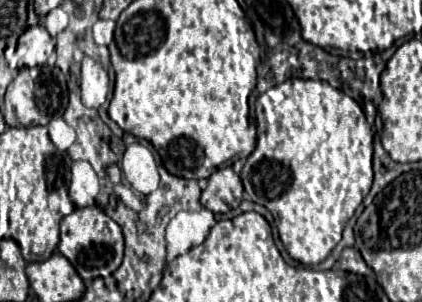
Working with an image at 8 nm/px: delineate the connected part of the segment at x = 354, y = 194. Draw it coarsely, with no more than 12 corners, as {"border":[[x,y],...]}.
{"border":[[323,80],[257,98],[245,192],[319,264],[372,186],[363,108]]}

